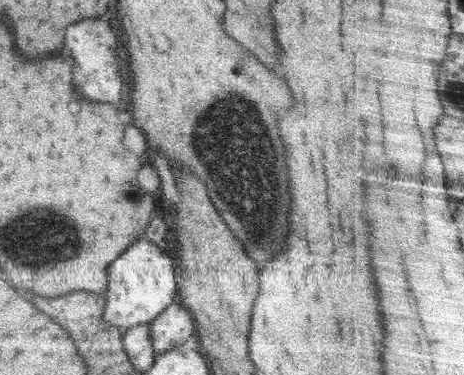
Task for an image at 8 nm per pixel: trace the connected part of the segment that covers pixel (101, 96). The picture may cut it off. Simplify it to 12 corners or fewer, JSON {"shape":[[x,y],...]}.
{"shape":[[108,21],[66,29],[74,81],[100,103],[121,99],[118,41]]}

